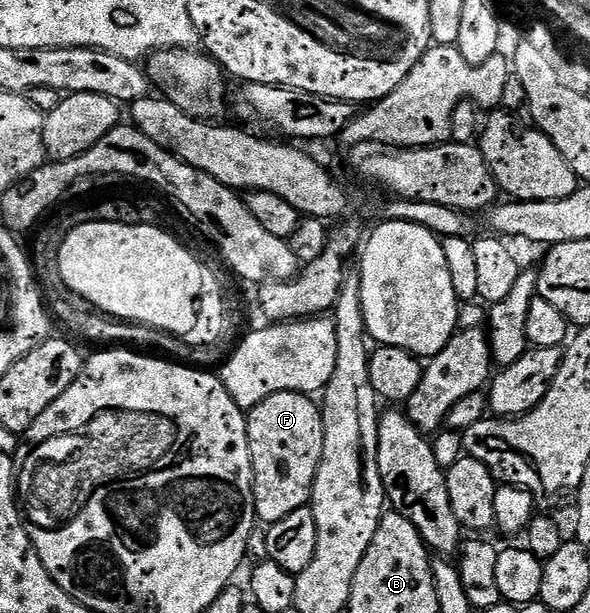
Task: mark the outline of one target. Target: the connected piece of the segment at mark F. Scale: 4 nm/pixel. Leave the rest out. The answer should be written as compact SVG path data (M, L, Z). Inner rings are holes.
M282 391L247 413L247 439L255 474L252 484L255 512L263 525L277 523L311 501L313 480L325 443L323 411L312 400L300 392Z

